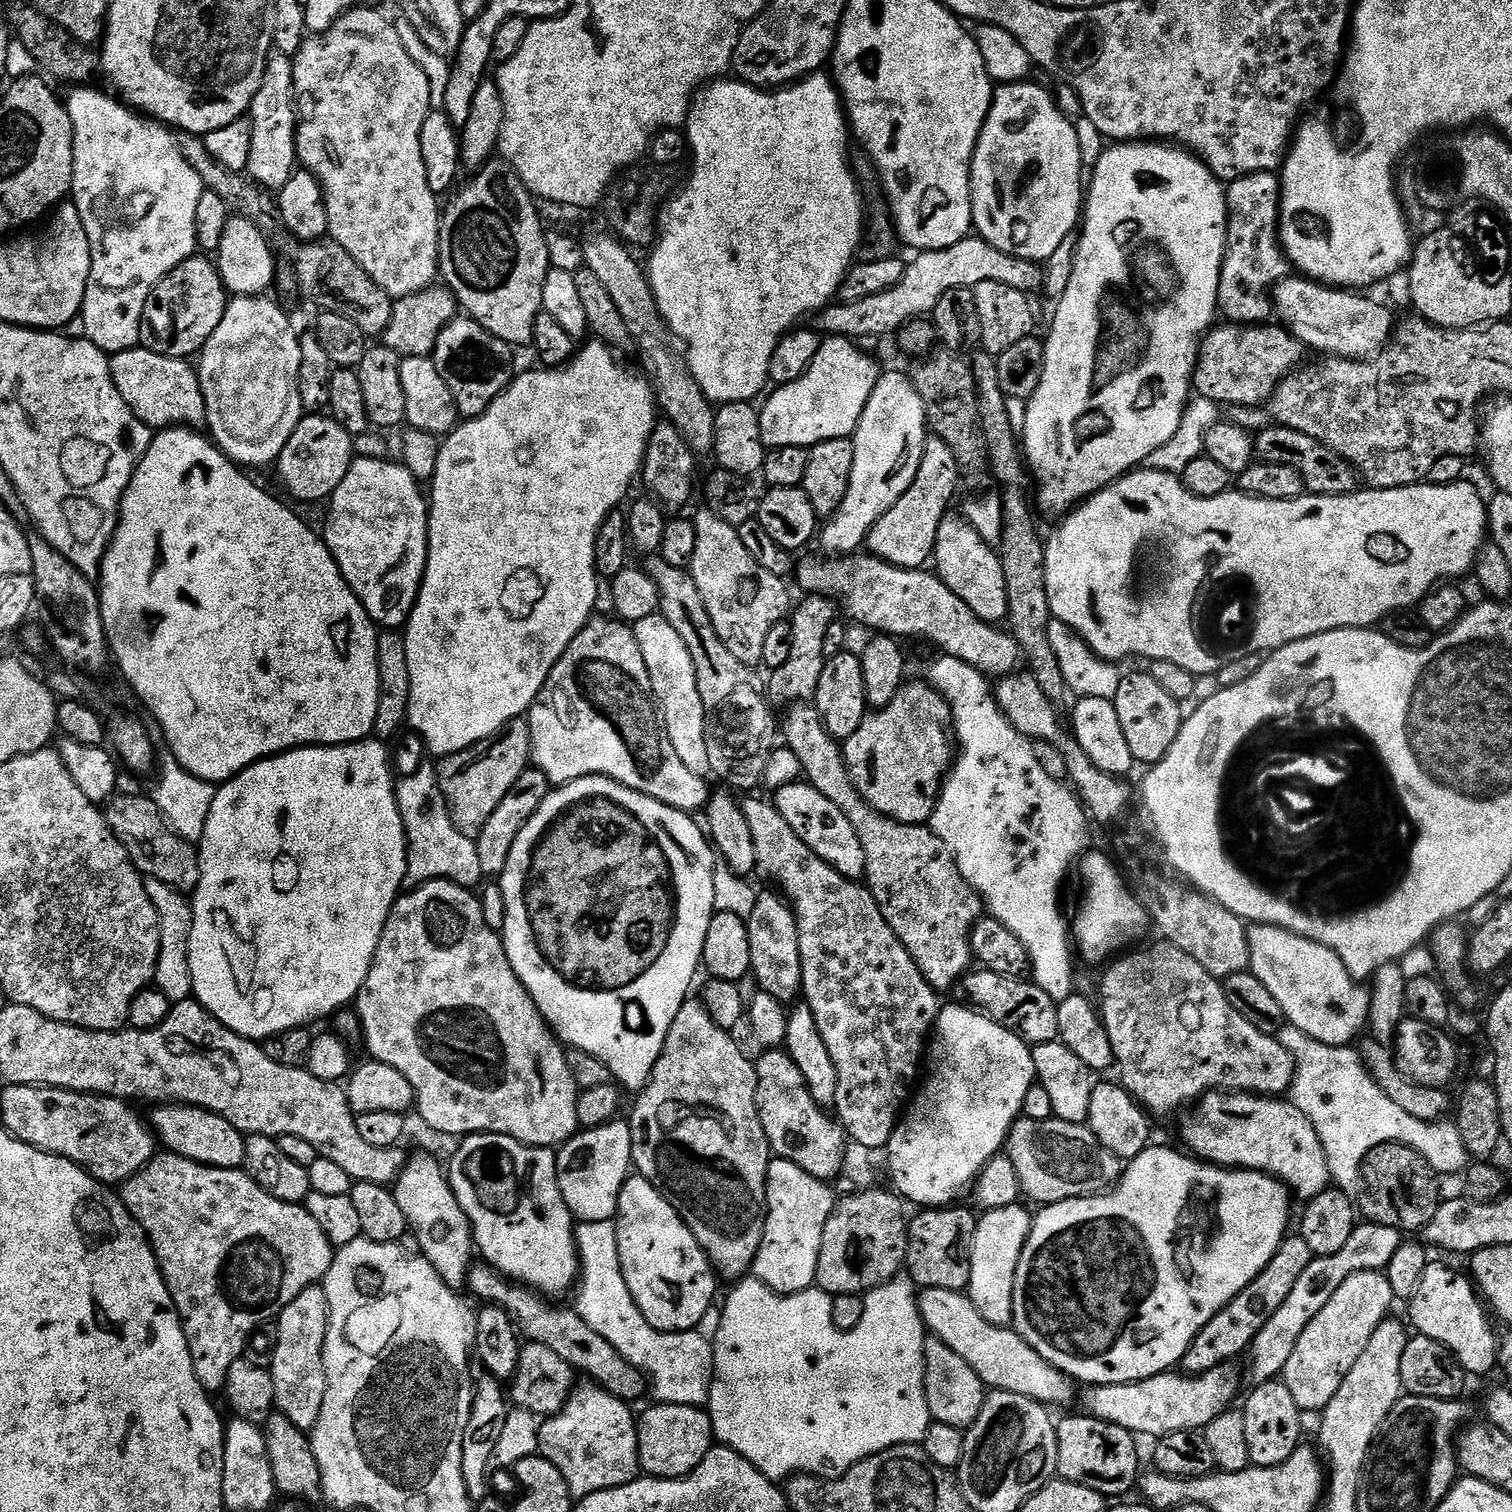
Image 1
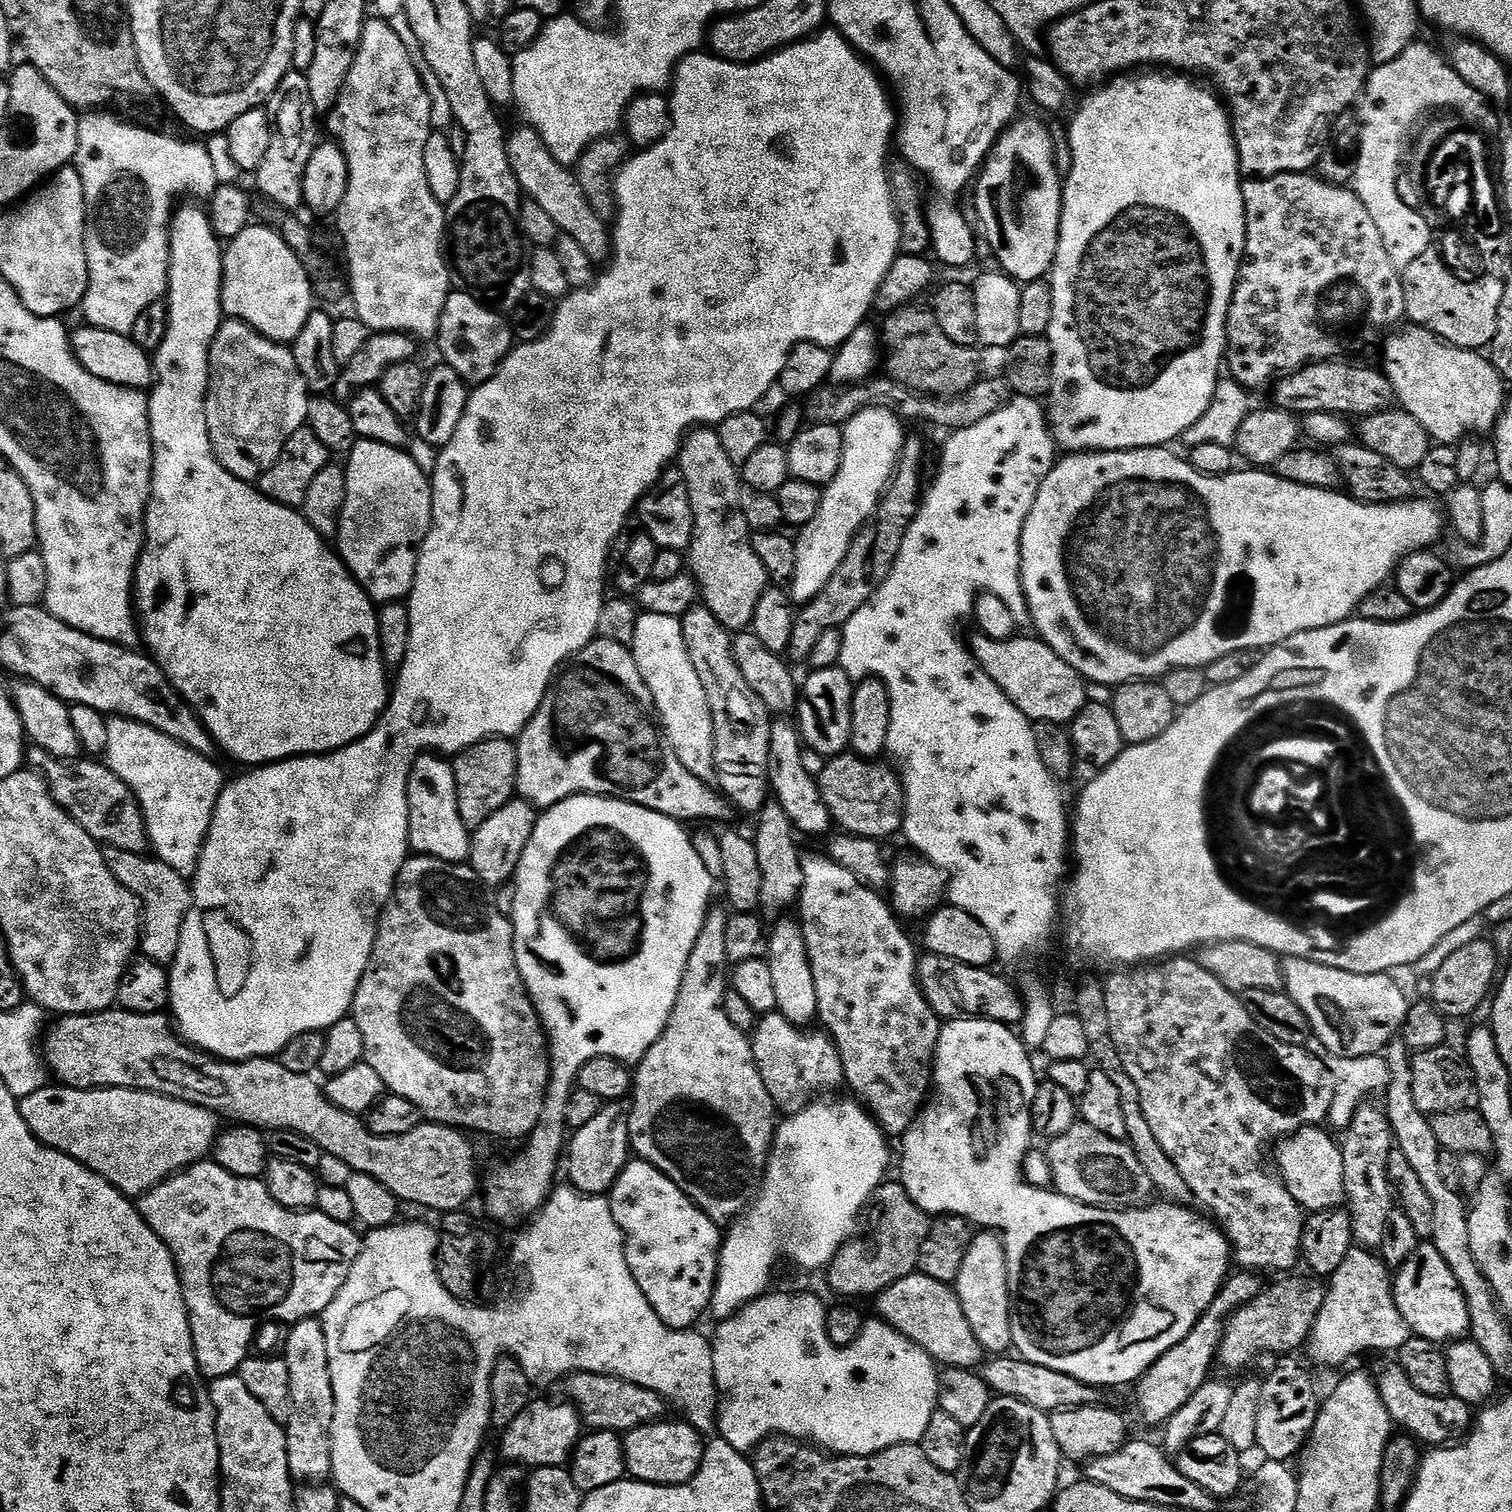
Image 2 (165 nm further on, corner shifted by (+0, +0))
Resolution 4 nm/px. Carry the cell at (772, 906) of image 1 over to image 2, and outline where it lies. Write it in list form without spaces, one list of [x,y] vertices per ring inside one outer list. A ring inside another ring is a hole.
[[[770,796],[759,812],[759,822],[754,835],[754,846],[757,851],[758,866],[762,871],[762,887],[759,894],[761,919],[768,924],[776,923],[785,917],[791,907],[799,901],[800,887],[804,881],[804,865],[801,852],[798,852],[795,829],[782,809],[781,803]]]

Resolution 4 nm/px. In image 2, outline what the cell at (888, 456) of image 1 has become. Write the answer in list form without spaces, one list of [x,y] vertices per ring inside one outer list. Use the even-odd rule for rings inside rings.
[[[867,408],[848,423],[843,425],[844,449],[842,450],[842,466],[838,466],[838,474],[822,488],[822,506],[818,506],[818,514],[805,528],[799,529],[795,537],[798,559],[794,561],[794,578],[790,585],[790,597],[793,605],[808,604],[834,578],[834,570],[842,566],[842,558],[846,558],[846,550],[858,534],[858,530],[874,514],[880,505],[888,483],[892,481],[906,439],[905,425],[900,417],[885,408]]]

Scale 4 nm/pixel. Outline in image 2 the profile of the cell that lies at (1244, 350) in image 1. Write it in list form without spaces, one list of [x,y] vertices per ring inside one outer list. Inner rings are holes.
[[[1323,360],[1320,364],[1307,364],[1297,372],[1289,372],[1275,381],[1271,389],[1275,407],[1290,412],[1297,417],[1306,414],[1329,412],[1345,418],[1363,418],[1376,412],[1391,409],[1394,404],[1392,387],[1383,371],[1372,368],[1359,368],[1356,362]]]

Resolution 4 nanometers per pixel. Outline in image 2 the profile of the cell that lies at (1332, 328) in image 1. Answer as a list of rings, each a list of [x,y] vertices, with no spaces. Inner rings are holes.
[[[1401,327],[1383,341],[1384,377],[1390,382],[1395,403],[1425,428],[1436,444],[1459,445],[1471,432],[1488,432],[1495,429],[1505,407],[1506,382],[1498,374],[1487,355],[1470,348],[1454,348],[1438,339],[1427,328]]]

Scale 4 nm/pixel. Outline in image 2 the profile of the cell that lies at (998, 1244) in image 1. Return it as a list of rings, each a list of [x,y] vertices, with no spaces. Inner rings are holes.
[[[980,1230],[973,1235],[970,1250],[966,1250],[966,1259],[962,1262],[962,1270],[958,1270],[954,1287],[962,1310],[966,1314],[966,1322],[970,1322],[970,1330],[974,1330],[974,1338],[978,1338],[985,1353],[1007,1353],[1013,1347],[1010,1322],[1012,1303],[1008,1297],[1004,1244],[997,1233]]]

